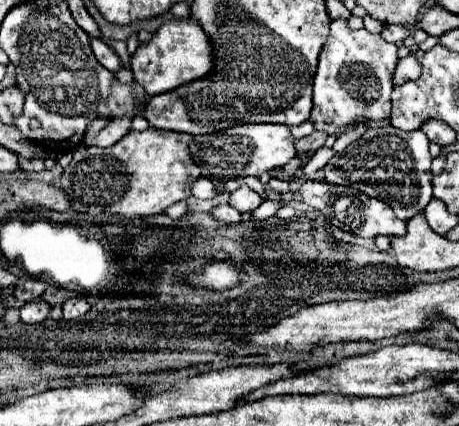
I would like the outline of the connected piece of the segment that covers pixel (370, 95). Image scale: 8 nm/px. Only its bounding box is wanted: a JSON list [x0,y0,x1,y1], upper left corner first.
[310,20,396,138]

